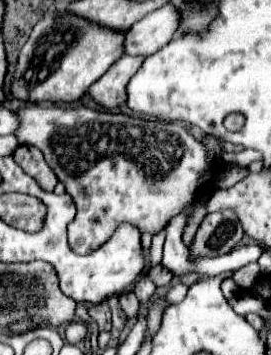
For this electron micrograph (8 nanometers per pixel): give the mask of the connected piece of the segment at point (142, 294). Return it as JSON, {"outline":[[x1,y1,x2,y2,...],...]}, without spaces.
{"outline":[[144,273,144,275,142,275,142,277,136,282,133,291,140,303,148,304,154,295,156,288,157,286,148,277,148,274]]}

